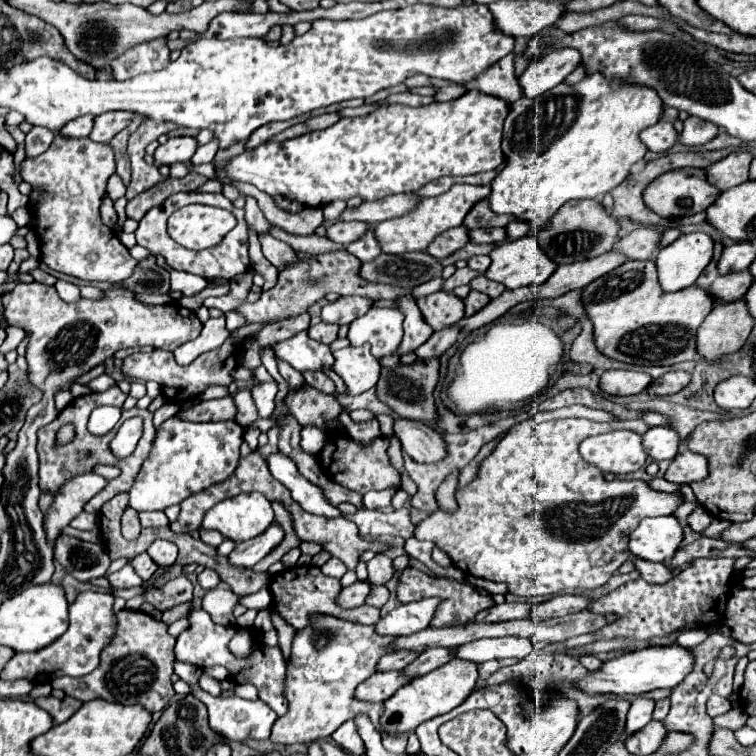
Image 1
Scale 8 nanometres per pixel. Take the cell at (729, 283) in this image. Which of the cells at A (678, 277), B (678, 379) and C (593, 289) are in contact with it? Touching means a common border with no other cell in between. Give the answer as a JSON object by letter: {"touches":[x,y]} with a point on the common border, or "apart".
{"A":{"touches":[709,262]},"B":"apart","C":{"touches":[706,291]}}

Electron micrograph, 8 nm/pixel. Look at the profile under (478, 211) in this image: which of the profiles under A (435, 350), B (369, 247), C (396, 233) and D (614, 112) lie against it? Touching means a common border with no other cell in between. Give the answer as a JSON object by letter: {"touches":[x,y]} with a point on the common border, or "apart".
{"A":"apart","B":"apart","C":{"touches":[470,209]},"D":{"touches":[497,213]}}

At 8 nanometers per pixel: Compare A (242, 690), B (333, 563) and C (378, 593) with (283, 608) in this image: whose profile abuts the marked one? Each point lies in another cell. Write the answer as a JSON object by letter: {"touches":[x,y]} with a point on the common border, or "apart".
{"A":"apart","B":{"touches":[328,575]},"C":{"touches":[372,606]}}

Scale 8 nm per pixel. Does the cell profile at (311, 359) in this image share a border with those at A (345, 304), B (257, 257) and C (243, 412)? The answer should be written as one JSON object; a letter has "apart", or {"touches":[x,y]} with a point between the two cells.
{"A":"apart","B":"apart","C":"apart"}

